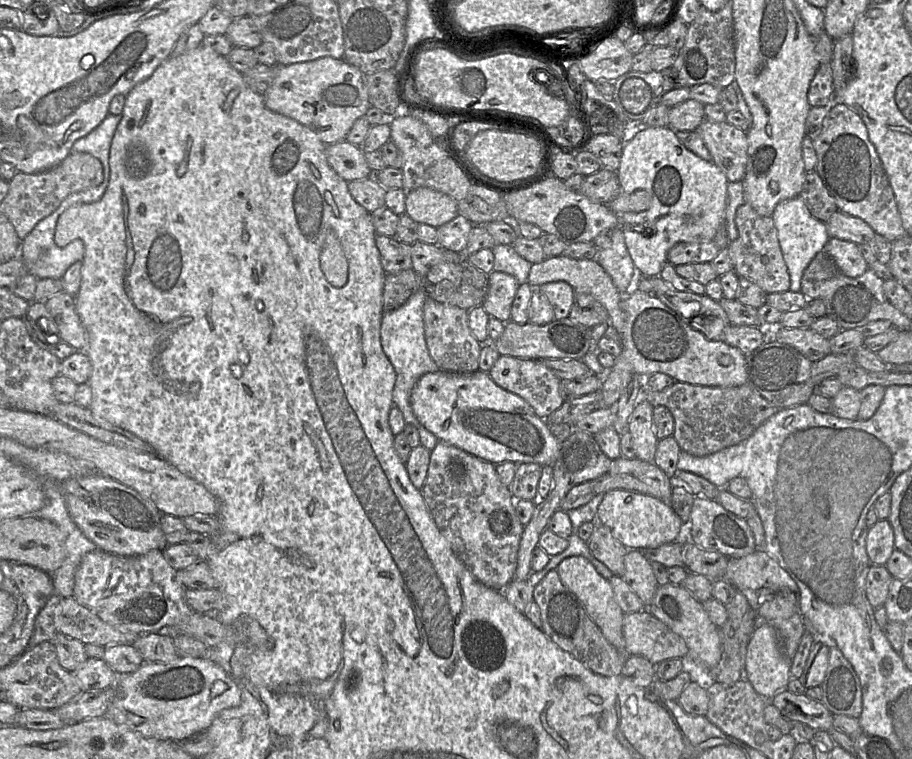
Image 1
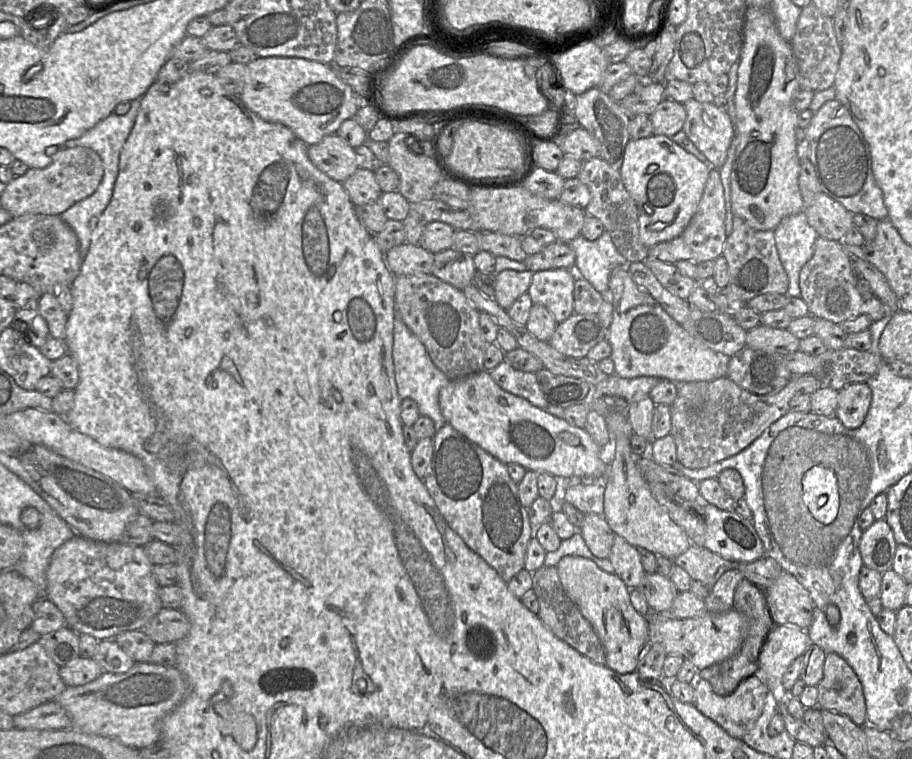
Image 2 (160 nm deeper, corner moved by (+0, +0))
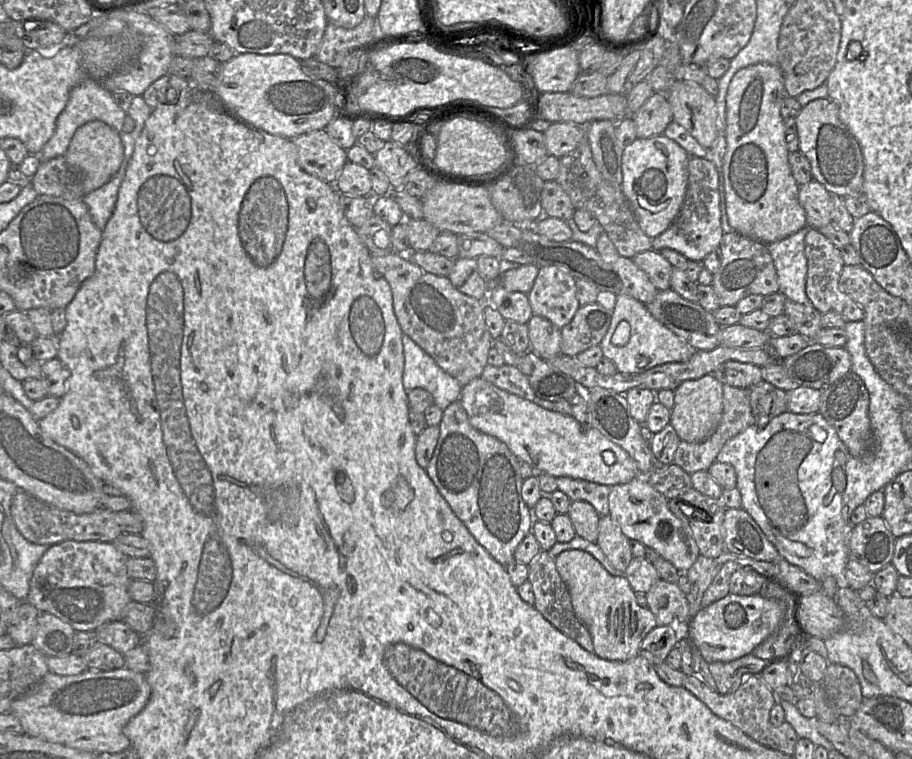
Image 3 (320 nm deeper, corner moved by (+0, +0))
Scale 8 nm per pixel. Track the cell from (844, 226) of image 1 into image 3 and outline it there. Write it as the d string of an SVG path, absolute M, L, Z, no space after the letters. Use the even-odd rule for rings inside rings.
M815 179L799 187L799 202L806 212L806 226L818 230L832 223L833 194Z

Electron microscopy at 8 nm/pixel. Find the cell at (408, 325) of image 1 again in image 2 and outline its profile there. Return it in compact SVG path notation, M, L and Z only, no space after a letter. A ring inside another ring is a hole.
M396 314L393 329L393 363L398 395L401 400L410 398L416 402L420 416L427 416L434 422L436 432L446 423L439 407L439 392L450 380L433 364L423 343L408 329L402 319Z

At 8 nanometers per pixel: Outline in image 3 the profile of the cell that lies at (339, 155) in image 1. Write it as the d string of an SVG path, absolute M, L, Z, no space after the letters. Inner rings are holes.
M325 129L314 130L292 139L298 151L298 162L307 173L334 184L347 159L347 150L334 142Z

